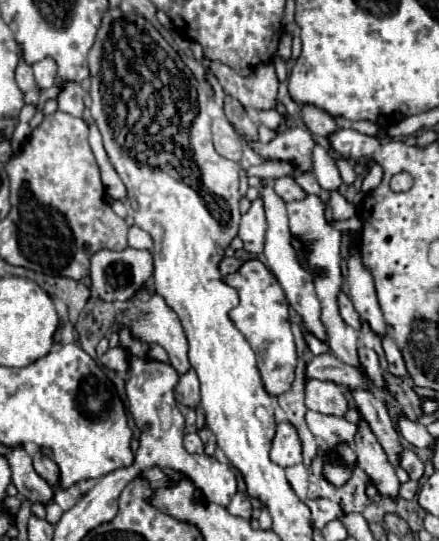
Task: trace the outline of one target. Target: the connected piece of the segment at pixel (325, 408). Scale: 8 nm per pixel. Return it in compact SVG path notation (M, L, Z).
M311 379L305 383L305 405L323 415L343 417L347 413L347 399L343 395L343 387L331 381Z

